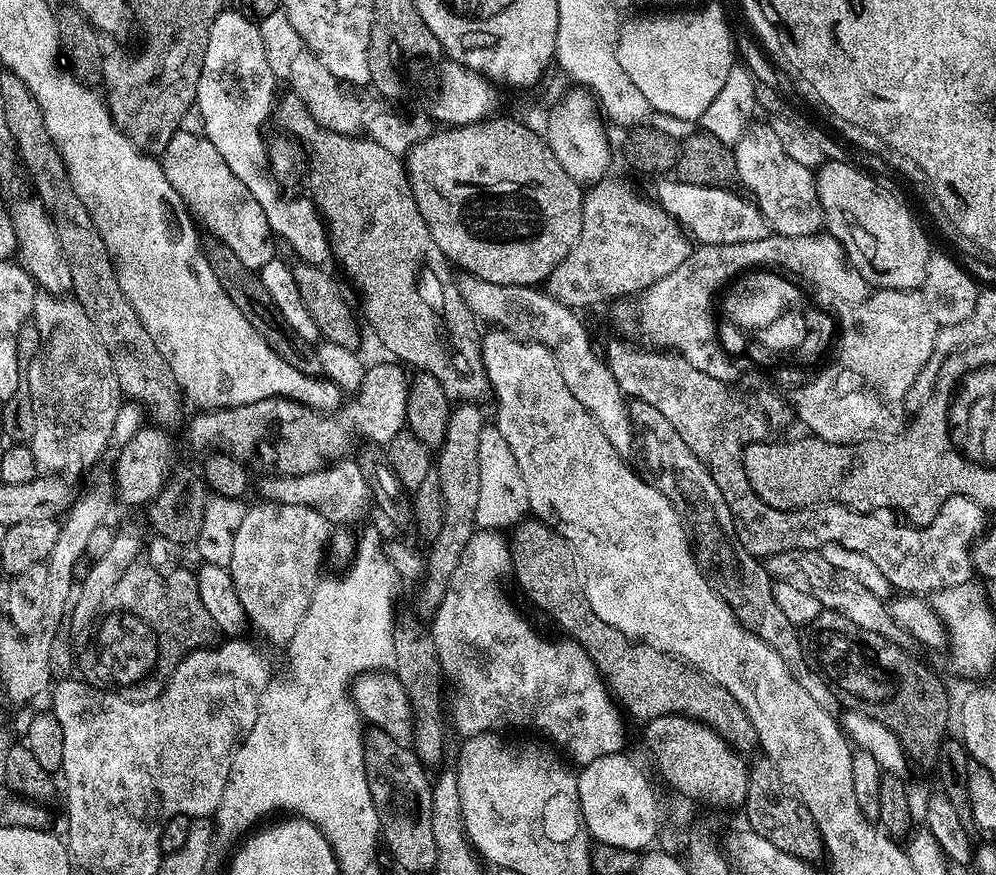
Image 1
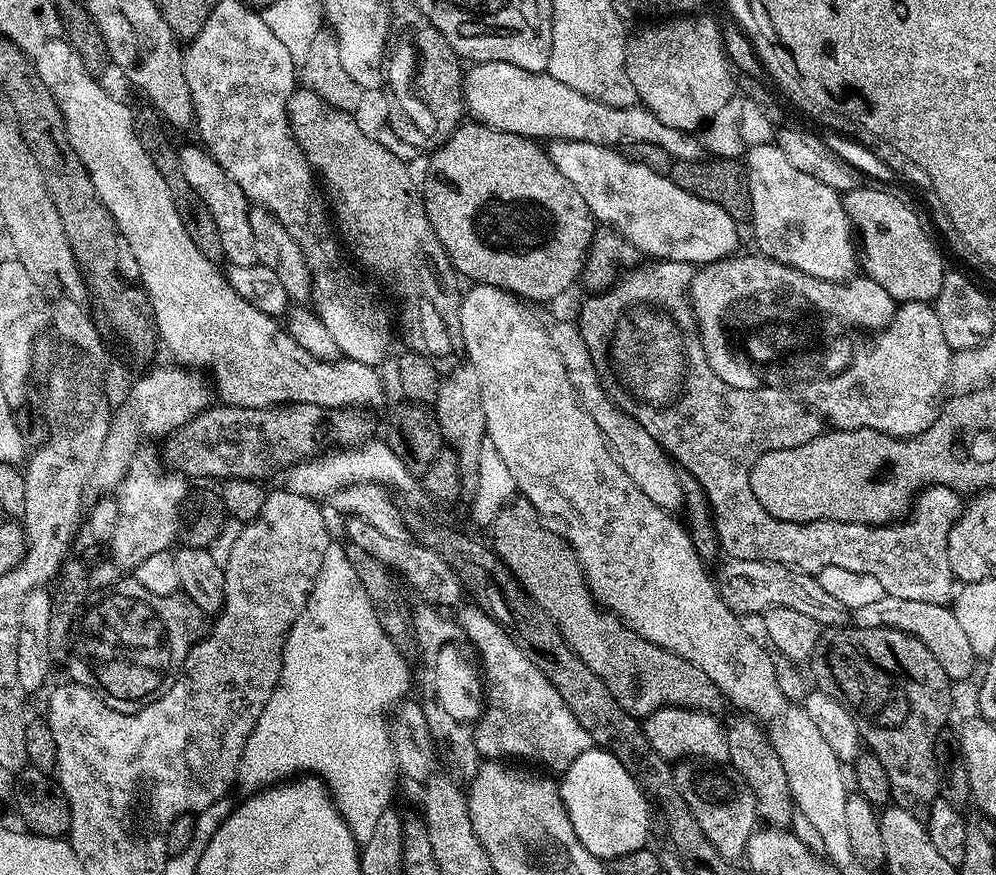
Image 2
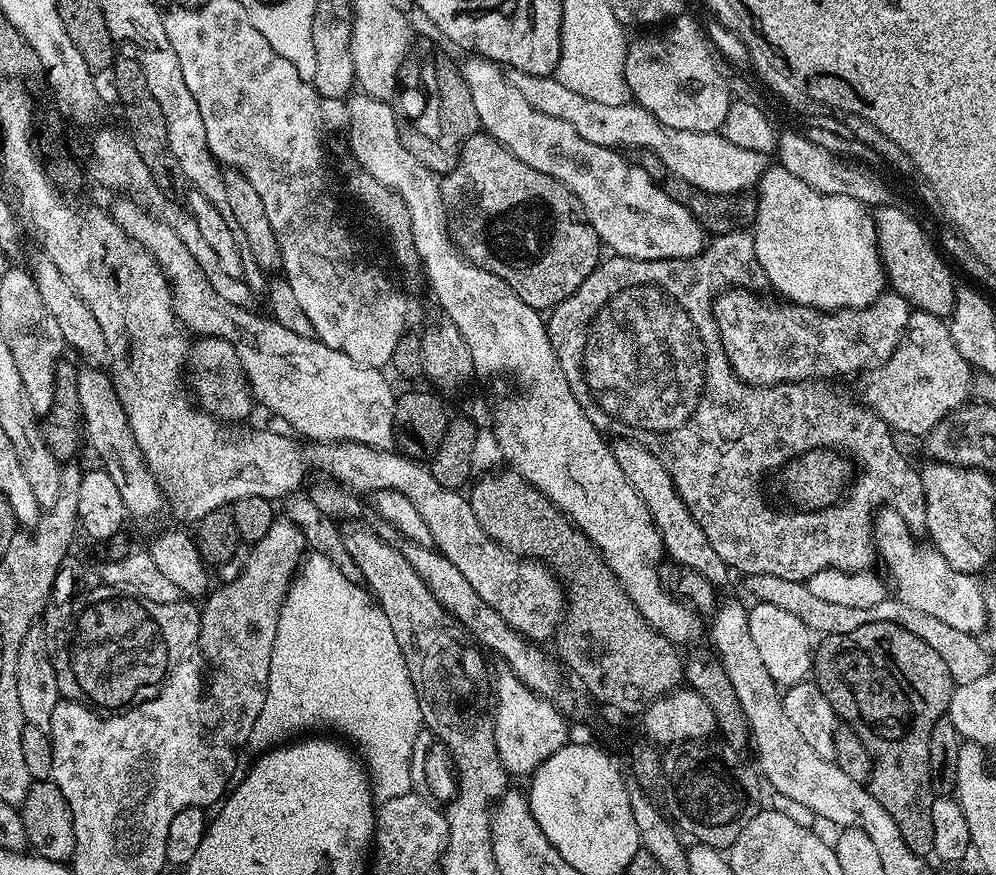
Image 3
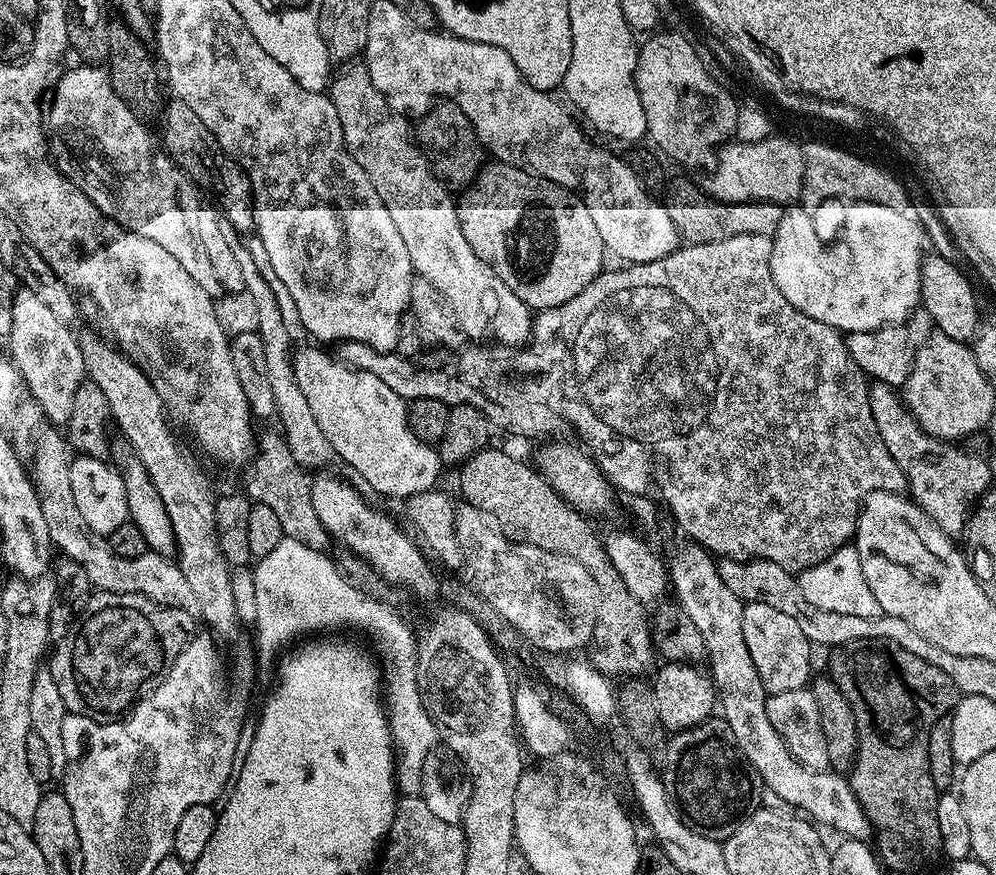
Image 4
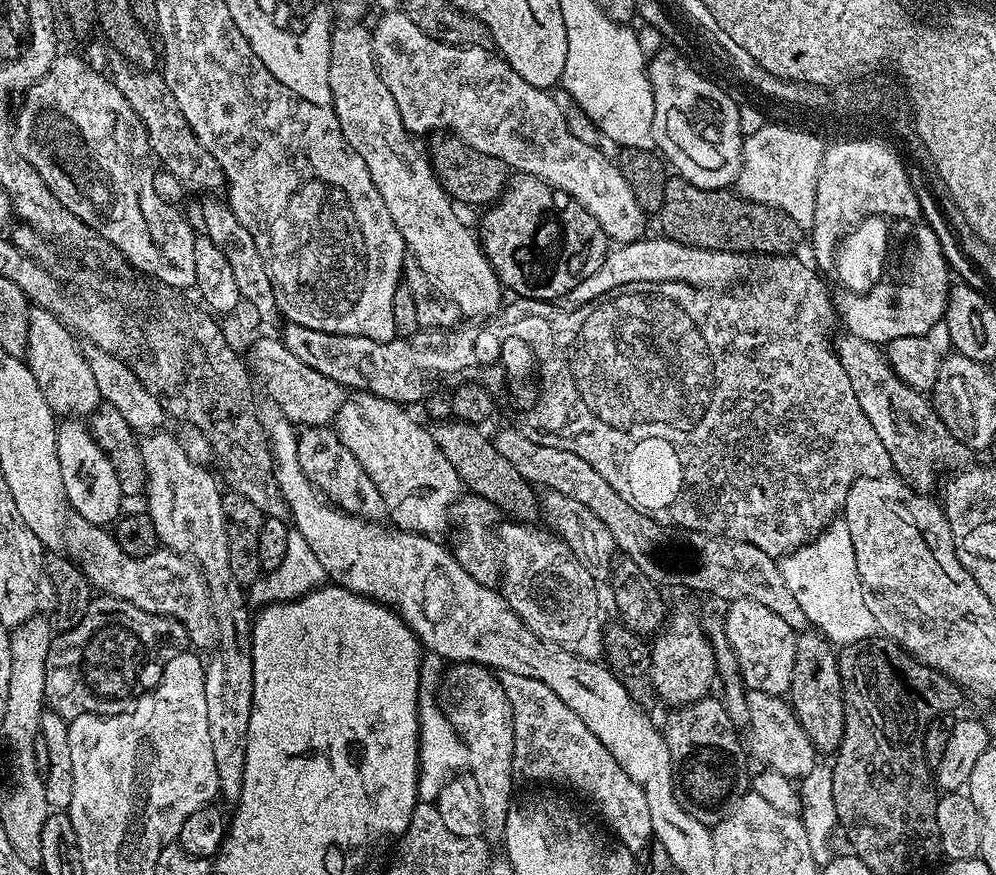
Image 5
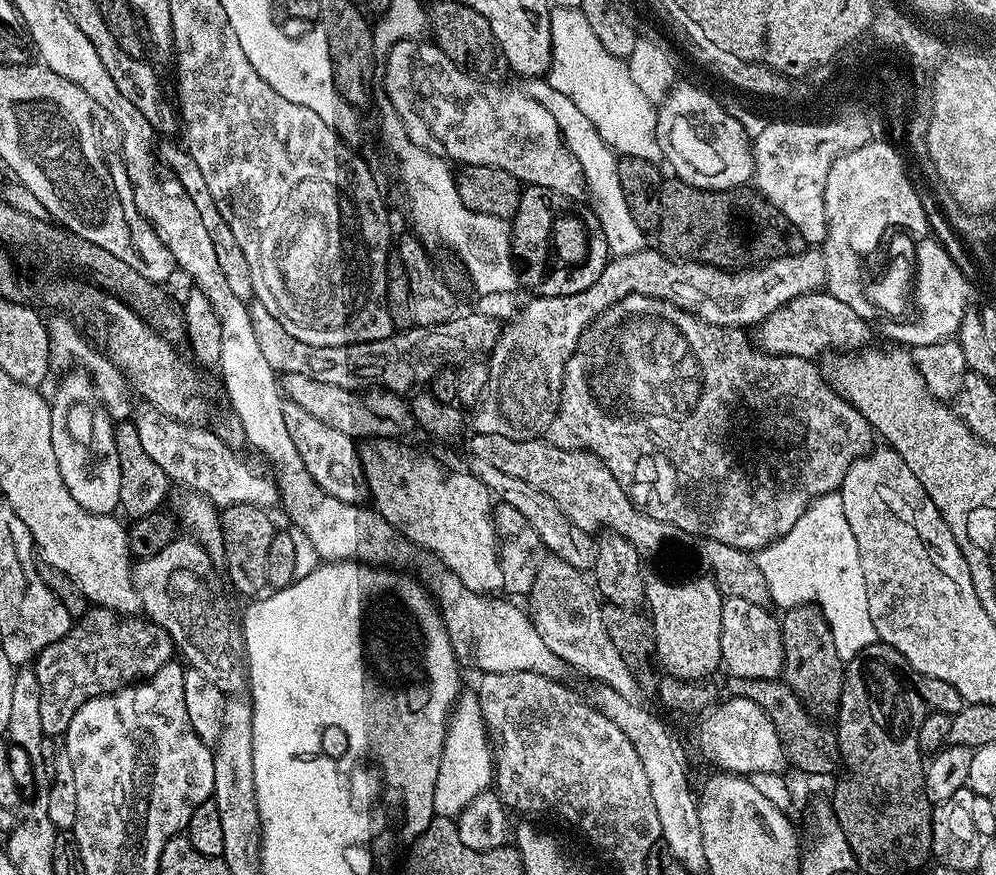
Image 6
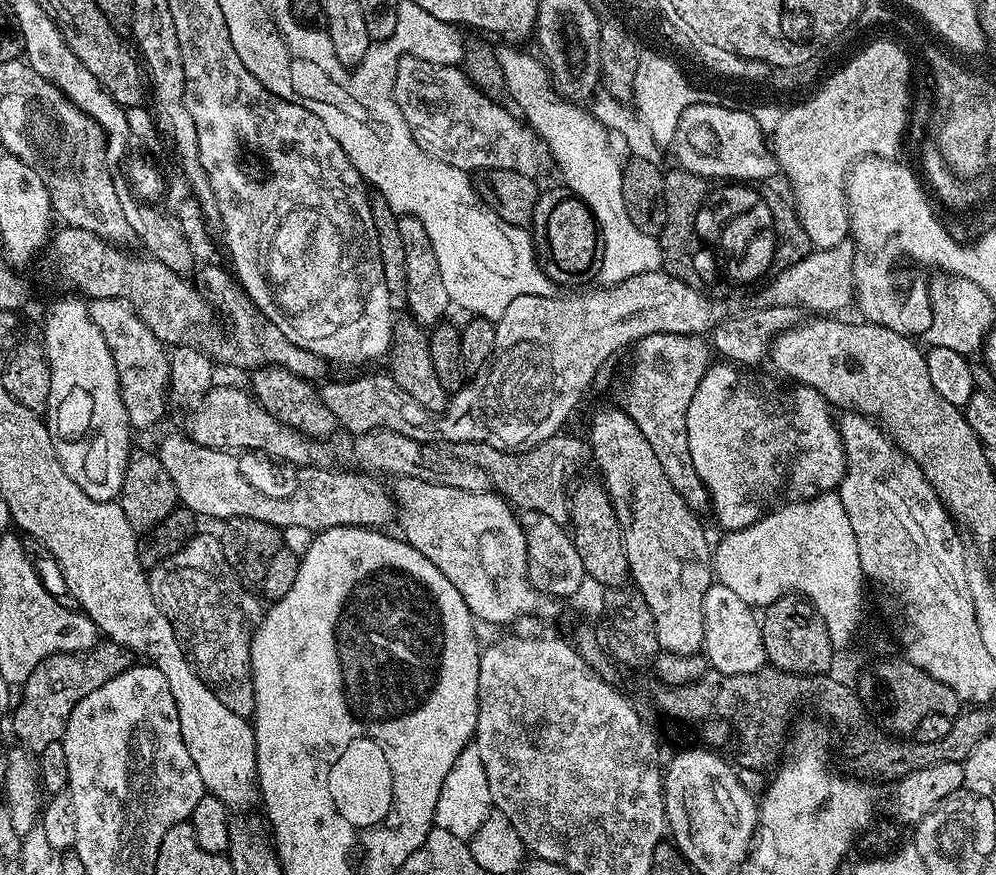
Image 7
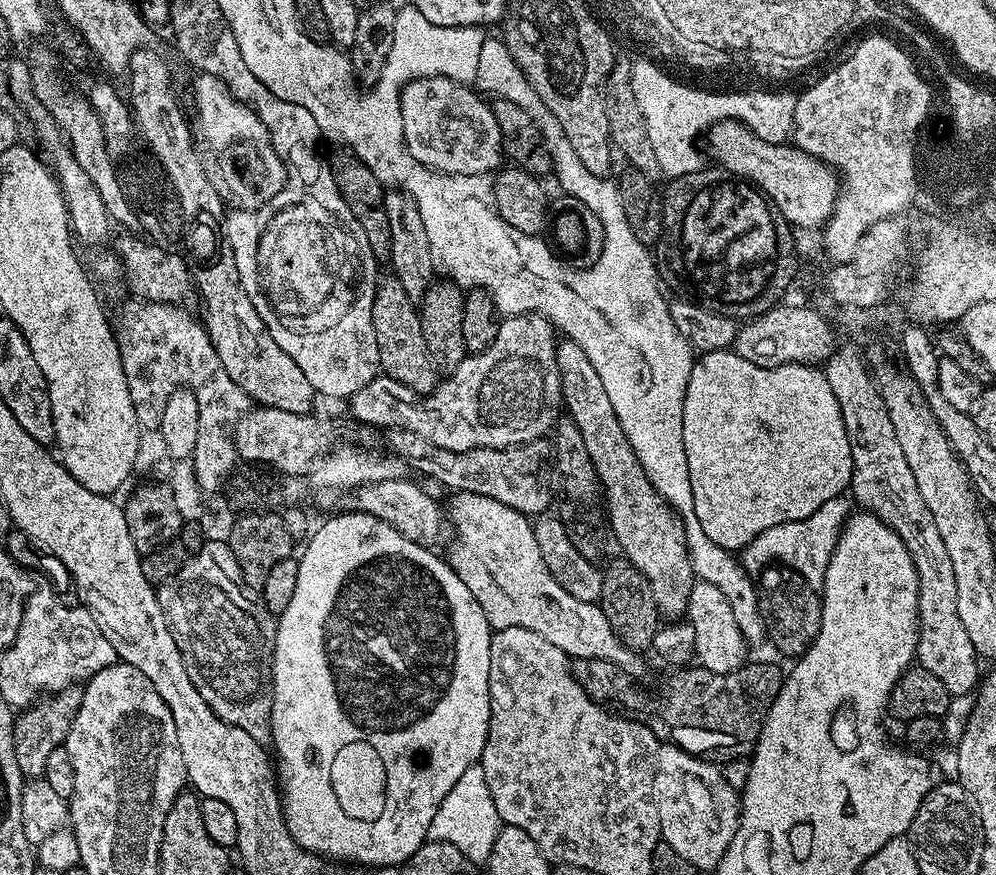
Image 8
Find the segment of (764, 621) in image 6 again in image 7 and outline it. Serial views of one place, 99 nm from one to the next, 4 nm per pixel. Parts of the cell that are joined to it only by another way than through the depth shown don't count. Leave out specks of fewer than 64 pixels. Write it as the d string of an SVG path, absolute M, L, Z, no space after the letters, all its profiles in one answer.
M713 582L706 590L704 599L704 647L703 655L708 657L711 671L722 674L750 674L765 667L768 655L764 649L764 639L760 620L754 613L753 605L742 602L730 586Z

